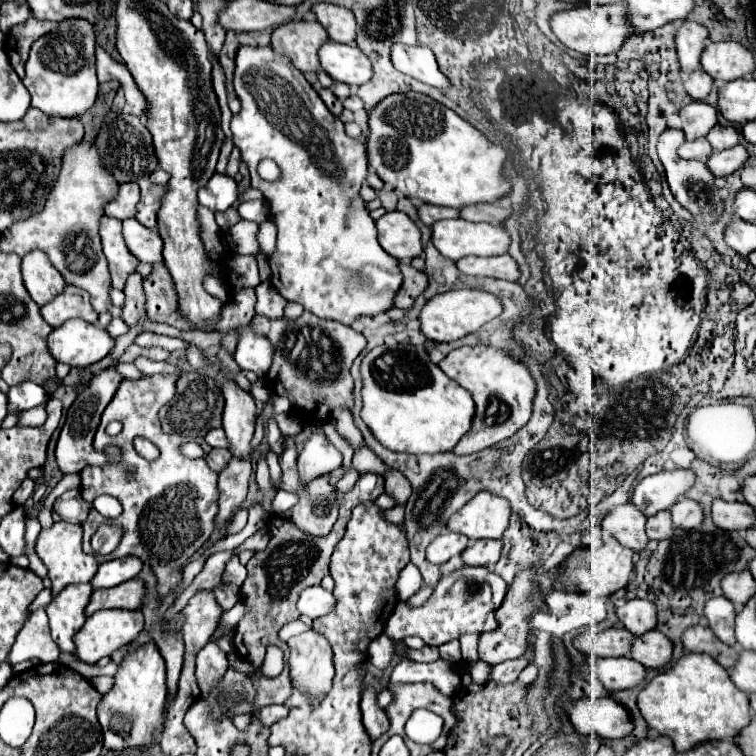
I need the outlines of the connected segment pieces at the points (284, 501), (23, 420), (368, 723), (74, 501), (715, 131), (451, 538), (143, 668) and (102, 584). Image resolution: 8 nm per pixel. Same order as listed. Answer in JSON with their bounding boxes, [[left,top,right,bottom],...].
[[272,490,298,510],[18,404,46,426],[360,686,390,740],[54,490,90,524],[706,124,738,150],[426,528,468,564],[98,642,166,752],[90,558,142,588]]

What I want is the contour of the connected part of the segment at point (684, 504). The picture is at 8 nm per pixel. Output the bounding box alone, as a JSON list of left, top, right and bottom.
[670,496,702,530]

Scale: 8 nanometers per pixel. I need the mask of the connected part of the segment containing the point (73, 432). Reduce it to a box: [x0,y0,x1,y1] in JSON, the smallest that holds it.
[56,368,124,474]

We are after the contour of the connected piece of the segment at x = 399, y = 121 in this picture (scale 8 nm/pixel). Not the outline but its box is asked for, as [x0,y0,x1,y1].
[366,92,510,208]

